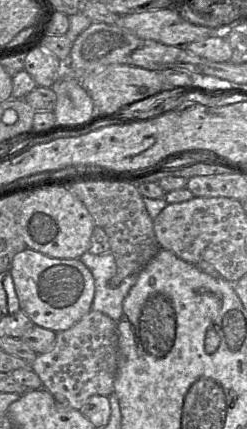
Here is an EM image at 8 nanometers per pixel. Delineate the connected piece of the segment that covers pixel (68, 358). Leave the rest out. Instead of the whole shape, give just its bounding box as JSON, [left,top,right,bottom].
[32,310,119,410]

